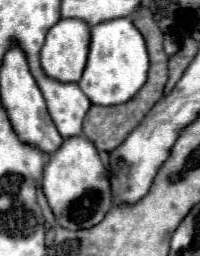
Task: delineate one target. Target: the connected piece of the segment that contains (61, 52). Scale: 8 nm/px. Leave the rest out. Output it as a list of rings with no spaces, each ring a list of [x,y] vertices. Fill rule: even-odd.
[[[59,19],[47,33],[41,49],[41,67],[57,81],[79,81],[89,53],[89,23]]]

